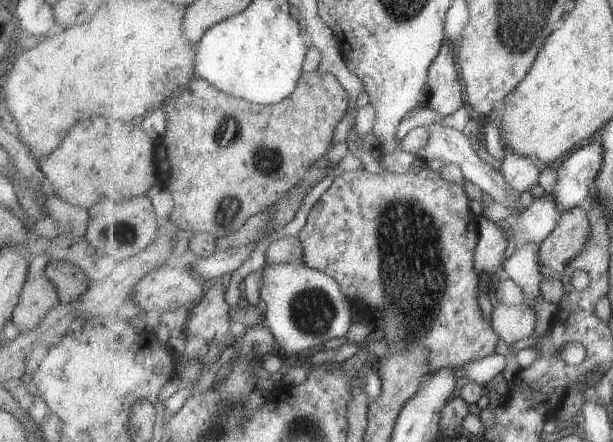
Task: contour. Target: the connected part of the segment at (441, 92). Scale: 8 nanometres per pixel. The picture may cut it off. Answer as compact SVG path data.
M446 40L427 77L428 107L443 116L468 105L457 57L457 45Z

